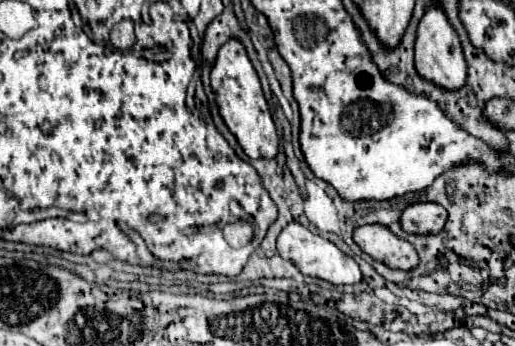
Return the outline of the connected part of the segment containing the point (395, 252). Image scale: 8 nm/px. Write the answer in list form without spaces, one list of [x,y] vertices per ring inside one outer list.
[[[382,225],[358,227],[354,231],[354,241],[372,259],[376,259],[392,269],[410,271],[412,267],[418,265],[418,255],[414,251],[414,247],[408,241],[398,239],[390,229],[386,229]]]

